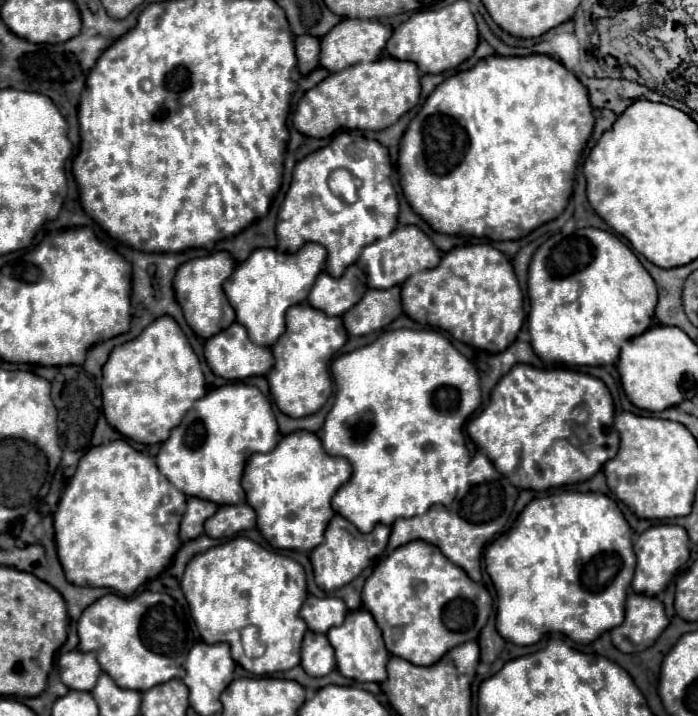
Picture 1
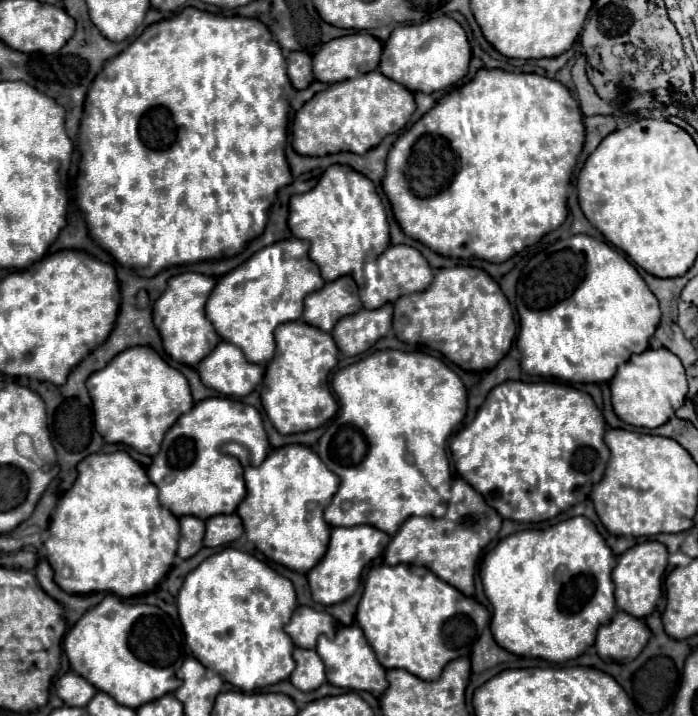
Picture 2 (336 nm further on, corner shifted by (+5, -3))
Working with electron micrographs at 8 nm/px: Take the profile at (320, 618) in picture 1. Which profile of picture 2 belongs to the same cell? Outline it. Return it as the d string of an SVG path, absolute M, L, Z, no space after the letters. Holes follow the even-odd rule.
M298 606L290 624L284 626L292 642L302 648L316 648L318 636L332 638L336 634L336 620L326 612L316 612L308 606Z

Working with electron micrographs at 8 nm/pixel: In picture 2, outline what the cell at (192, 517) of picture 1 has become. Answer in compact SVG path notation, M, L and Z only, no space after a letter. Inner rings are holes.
M182 516L180 518L180 544L178 544L178 556L190 558L202 548L204 538L204 522L194 516Z

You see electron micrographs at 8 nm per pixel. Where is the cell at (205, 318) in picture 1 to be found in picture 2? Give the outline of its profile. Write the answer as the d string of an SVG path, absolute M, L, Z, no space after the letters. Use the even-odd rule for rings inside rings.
M184 272L180 276L170 278L168 288L154 302L154 326L162 338L162 348L172 360L180 364L194 368L220 342L214 326L208 322L206 312L204 312L206 300L214 284L216 280L210 276L196 274L196 272Z

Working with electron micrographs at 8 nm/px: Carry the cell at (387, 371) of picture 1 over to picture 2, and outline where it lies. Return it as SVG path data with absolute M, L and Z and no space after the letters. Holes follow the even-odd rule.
M377 350L372 354L365 355L354 364L342 368L340 372L336 372L334 380L332 380L332 388L334 388L334 394L338 398L340 410L338 410L336 418L330 422L330 426L326 428L326 432L322 434L322 438L318 440L318 456L340 478L340 488L334 494L330 506L324 510L326 522L332 528L334 526L370 524L370 526L376 526L382 532L394 536L408 516L442 518L442 514L446 514L446 506L448 506L450 498L452 498L452 482L456 480L456 477L450 478L450 464L448 464L448 456L446 456L446 440L448 440L448 436L451 436L458 429L464 414L466 414L466 388L464 388L462 380L442 360L438 360L438 358L430 356L430 354L424 354L424 352L402 352L402 350Z

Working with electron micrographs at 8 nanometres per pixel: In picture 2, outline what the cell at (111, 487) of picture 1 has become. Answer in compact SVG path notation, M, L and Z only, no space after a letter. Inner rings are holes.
M128 452L90 454L78 464L74 486L60 498L50 522L46 558L54 570L54 582L68 594L110 592L132 598L152 592L174 564L178 548L178 518L158 502L158 488L148 480L144 468Z

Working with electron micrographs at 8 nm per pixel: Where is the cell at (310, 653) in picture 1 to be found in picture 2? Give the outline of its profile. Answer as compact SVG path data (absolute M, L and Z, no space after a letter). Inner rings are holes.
M294 648L294 662L296 662L296 668L290 674L290 682L298 690L312 692L326 680L326 672L316 650Z

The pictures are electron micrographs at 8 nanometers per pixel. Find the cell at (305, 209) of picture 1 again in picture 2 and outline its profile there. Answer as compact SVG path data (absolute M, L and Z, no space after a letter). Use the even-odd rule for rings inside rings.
M330 166L310 192L290 198L288 226L296 238L310 242L310 258L326 282L349 275L358 286L359 297L360 292L376 292L376 258L388 248L390 238L382 200L366 176L348 166Z

